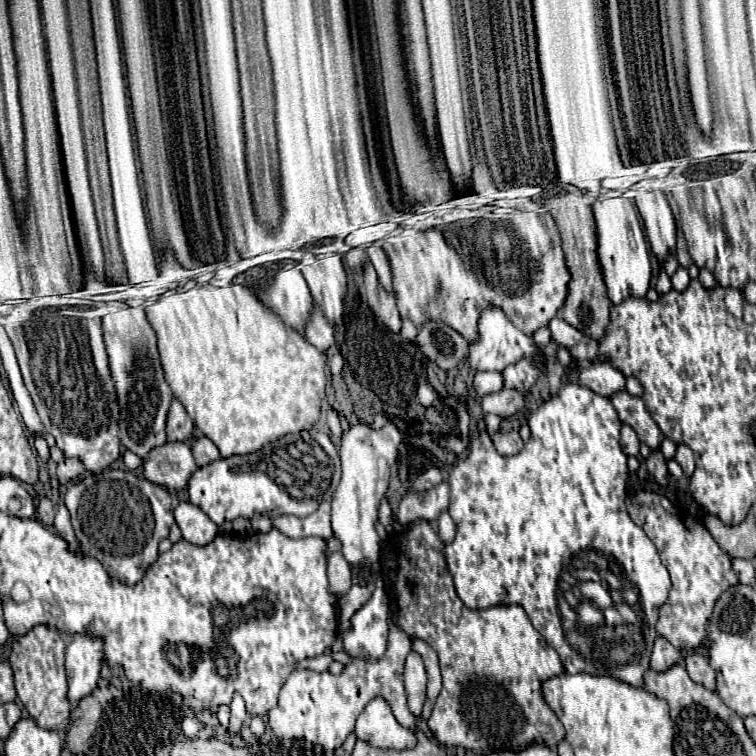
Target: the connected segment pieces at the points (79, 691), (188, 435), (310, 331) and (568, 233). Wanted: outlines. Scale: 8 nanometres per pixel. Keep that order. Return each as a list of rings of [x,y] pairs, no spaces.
[[[73,634],[65,654],[67,654],[65,668],[69,682],[69,698],[81,700],[83,696],[97,688],[99,672],[105,662],[103,642],[87,634]]]
[[[179,400],[171,402],[167,416],[167,442],[189,442],[193,438],[193,420]]]
[[[313,308],[311,312],[311,318],[307,322],[307,328],[305,328],[305,338],[309,344],[313,344],[319,352],[325,352],[335,340],[333,340],[333,328],[331,324],[325,320],[321,308]]]
[[[577,188],[561,192],[547,200],[549,212],[561,234],[565,264],[571,274],[569,296],[563,304],[563,320],[593,338],[601,338],[609,322],[611,300],[601,276],[601,264],[597,264],[597,228],[593,228],[593,210],[589,208],[589,204],[593,204],[593,198],[581,194]]]

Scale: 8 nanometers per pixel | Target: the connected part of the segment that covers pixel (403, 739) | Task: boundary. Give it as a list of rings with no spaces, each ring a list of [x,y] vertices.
[[[383,698],[372,700],[359,714],[355,732],[361,740],[378,748],[413,748],[417,744],[415,730],[399,726]]]

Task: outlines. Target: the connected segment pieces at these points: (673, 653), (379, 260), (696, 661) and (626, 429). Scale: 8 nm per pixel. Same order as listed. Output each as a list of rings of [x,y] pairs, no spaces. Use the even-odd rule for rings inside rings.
[[[663,636],[655,638],[655,646],[653,646],[653,654],[651,654],[651,668],[657,672],[667,670],[669,666],[677,664],[681,658],[681,652],[669,644],[669,640],[665,640]]]
[[[369,246],[369,248],[367,248],[367,256],[369,256],[373,268],[377,270],[377,276],[379,276],[381,286],[389,292],[389,290],[391,290],[391,270],[389,270],[389,260],[387,260],[385,252],[383,252],[381,248]]]
[[[699,652],[687,654],[685,668],[687,668],[693,682],[697,682],[697,684],[701,684],[701,686],[705,686],[709,690],[717,688],[717,674],[709,666],[709,660],[705,656],[701,656]]]
[[[623,424],[621,428],[621,448],[627,456],[639,456],[639,438],[635,430],[627,424]]]

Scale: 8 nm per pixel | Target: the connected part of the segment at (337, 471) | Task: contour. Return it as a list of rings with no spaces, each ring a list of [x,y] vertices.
[[[287,434],[273,442],[273,446],[265,446],[253,454],[247,456],[231,456],[217,460],[205,468],[199,468],[191,480],[189,480],[189,500],[191,504],[199,506],[215,524],[223,524],[225,520],[235,518],[253,518],[255,512],[273,512],[273,516],[279,514],[293,514],[293,516],[309,516],[313,514],[319,504],[333,496],[335,484],[341,480],[341,462],[337,456],[337,446],[331,442],[331,438],[321,436],[319,446],[323,448],[325,456],[317,456],[313,442],[307,442],[301,434]]]

